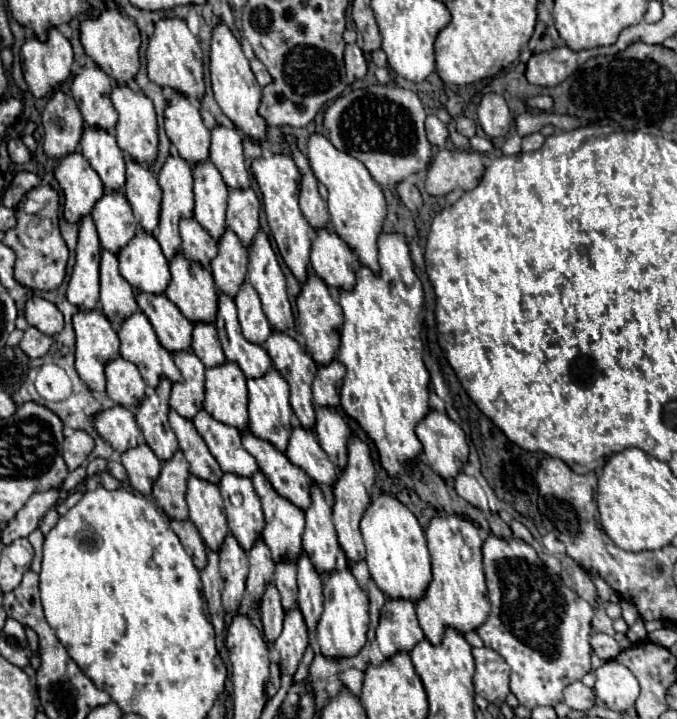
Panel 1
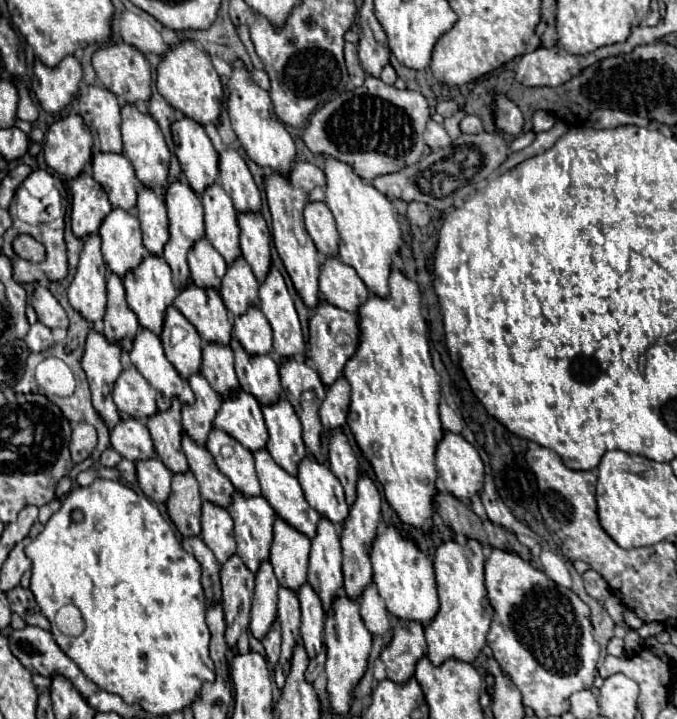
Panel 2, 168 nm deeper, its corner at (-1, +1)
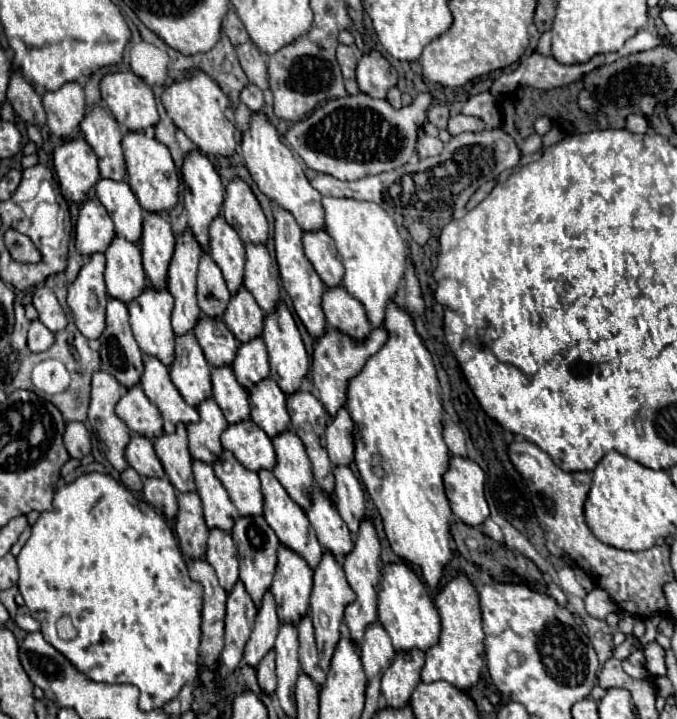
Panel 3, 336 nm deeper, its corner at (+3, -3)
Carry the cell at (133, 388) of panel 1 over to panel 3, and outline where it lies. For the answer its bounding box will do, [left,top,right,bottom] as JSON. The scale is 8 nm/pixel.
[117,385,163,439]

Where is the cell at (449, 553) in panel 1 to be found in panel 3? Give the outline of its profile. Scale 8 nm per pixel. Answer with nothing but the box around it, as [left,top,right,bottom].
[421,577,485,693]

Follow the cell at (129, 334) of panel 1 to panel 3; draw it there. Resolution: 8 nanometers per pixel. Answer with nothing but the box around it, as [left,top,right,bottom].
[141,355,199,433]

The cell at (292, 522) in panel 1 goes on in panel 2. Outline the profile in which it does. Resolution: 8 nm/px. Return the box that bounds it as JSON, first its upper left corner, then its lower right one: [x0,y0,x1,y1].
[269,515,311,591]

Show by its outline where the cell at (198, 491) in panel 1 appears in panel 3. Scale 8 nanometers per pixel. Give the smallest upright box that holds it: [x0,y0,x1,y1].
[207,529,239,593]

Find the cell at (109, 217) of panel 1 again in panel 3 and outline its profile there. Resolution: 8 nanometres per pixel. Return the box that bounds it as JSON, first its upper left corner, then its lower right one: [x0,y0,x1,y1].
[105,237,147,303]

